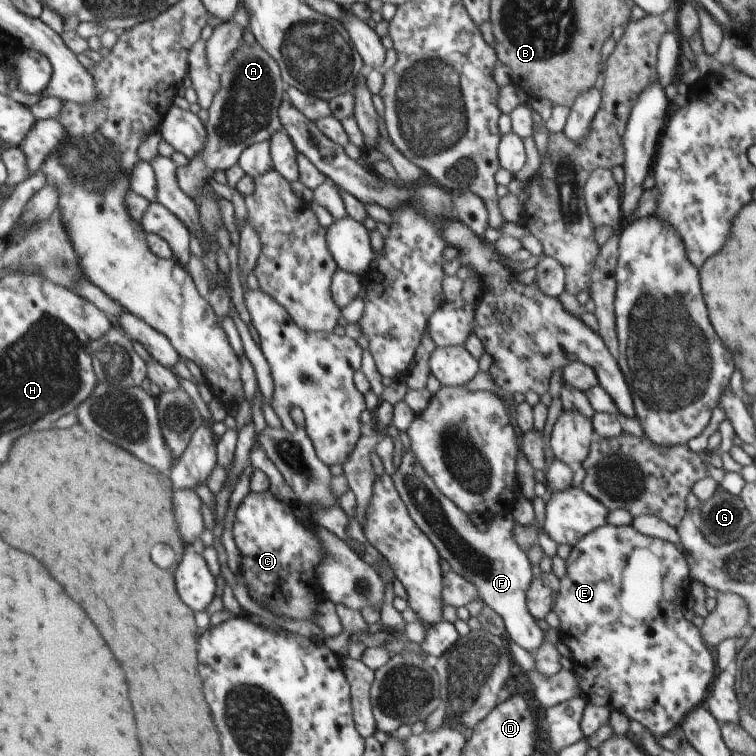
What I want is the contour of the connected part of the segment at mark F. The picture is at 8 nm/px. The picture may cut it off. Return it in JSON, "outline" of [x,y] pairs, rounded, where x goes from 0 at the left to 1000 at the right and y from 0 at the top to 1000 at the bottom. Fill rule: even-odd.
{"outline":[[[533,598],[529,616],[517,630],[529,660],[534,664],[542,685],[566,714],[577,722],[582,738],[590,741],[598,757],[616,763],[632,780],[632,792],[663,815],[669,828],[669,845],[681,854],[694,858],[706,866],[717,854],[718,835],[714,833],[696,802],[696,783],[704,770],[704,746],[697,731],[683,720],[677,698],[680,685],[676,677],[655,684],[642,704],[631,701],[619,680],[611,677],[598,661],[593,661],[571,632],[556,619],[545,598]]]}

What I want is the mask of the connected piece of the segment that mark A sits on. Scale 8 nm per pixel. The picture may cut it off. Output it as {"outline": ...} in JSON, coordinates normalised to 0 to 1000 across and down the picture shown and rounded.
{"outline":[[[323,54],[310,74],[299,82],[291,98],[291,119],[286,122],[280,139],[275,143],[278,153],[272,161],[274,183],[265,204],[250,212],[246,220],[234,224],[234,241],[249,259],[265,257],[275,246],[275,235],[286,228],[298,228],[317,210],[317,204],[328,193],[357,187],[360,177],[374,172],[369,159],[369,144],[378,131],[378,112],[372,103],[365,79],[341,58],[328,61]]]}

